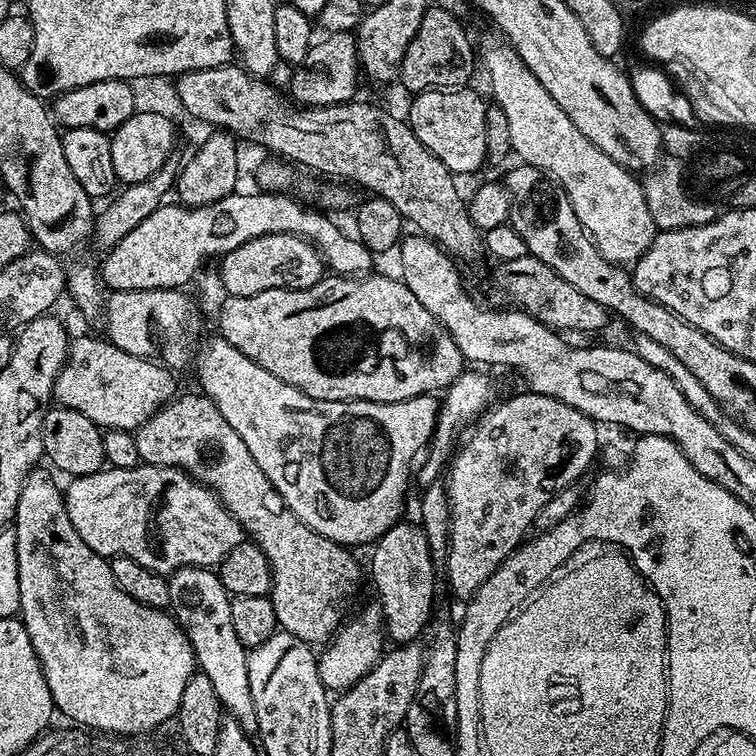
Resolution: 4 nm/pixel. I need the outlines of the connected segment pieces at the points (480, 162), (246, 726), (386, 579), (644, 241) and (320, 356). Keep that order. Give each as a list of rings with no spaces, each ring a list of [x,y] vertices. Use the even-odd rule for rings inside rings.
[[[462,87],[413,95],[406,115],[418,142],[454,174],[481,171],[486,164],[486,100],[468,91]]]
[[[179,568],[167,577],[167,581],[170,615],[190,642],[197,669],[210,678],[221,709],[230,719],[238,722],[238,726],[242,726],[246,735],[255,737],[258,714],[254,714],[254,698],[250,694],[249,649],[238,639],[238,634],[234,634],[234,622],[230,615],[232,596],[211,568]]]
[[[416,522],[395,524],[375,541],[372,550],[372,580],[376,583],[377,594],[380,595],[378,603],[380,613],[384,616],[387,639],[396,646],[419,641],[424,627],[425,632],[429,627],[428,619],[432,616],[432,603],[436,600],[437,565],[426,542],[423,527]]]
[[[507,42],[499,43],[486,45],[484,52],[482,48],[482,68],[488,71],[488,84],[492,87],[491,99],[506,112],[513,153],[517,157],[520,156],[519,159],[523,163],[551,176],[553,181],[563,188],[574,206],[574,214],[578,214],[578,222],[582,222],[597,250],[608,261],[621,266],[635,265],[652,245],[652,239],[658,231],[654,218],[650,218],[650,206],[646,206],[643,183],[629,169],[614,162],[610,154],[602,154],[602,150],[598,150],[598,146],[594,146],[594,142],[590,142],[590,138],[586,138],[586,134],[582,134],[582,130],[578,130],[578,126],[574,126],[574,122],[566,118],[562,106],[558,106],[558,102],[554,102],[554,98],[546,94],[546,86],[542,86],[542,82],[538,82],[538,78],[530,74],[530,70],[522,62],[520,55],[512,49],[512,45]]]
[[[328,274],[309,288],[262,290],[250,298],[228,296],[220,308],[219,335],[242,350],[246,358],[258,362],[262,370],[270,370],[274,378],[282,378],[310,398],[389,404],[447,390],[465,371],[462,350],[446,326],[410,294],[403,279],[376,275],[357,278]]]

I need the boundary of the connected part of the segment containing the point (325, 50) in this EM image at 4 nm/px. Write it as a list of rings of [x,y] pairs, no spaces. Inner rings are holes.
[[[329,32],[313,43],[310,54],[295,69],[290,96],[297,105],[321,108],[331,104],[347,104],[356,92],[356,83],[362,80],[360,55],[352,32]]]

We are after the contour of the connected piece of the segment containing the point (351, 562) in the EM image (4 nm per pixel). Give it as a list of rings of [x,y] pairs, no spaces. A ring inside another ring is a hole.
[[[203,394],[195,395],[177,395],[159,408],[143,426],[135,429],[141,461],[167,468],[180,468],[193,476],[198,483],[205,484],[219,498],[226,511],[243,526],[253,544],[260,547],[262,554],[269,560],[269,569],[272,572],[270,599],[277,625],[283,631],[294,634],[294,638],[302,638],[307,644],[323,645],[336,635],[349,615],[348,607],[360,588],[359,562],[348,553],[351,551],[345,545],[310,530],[306,522],[302,522],[285,506],[270,478],[262,474],[262,466],[254,462],[254,454],[250,454],[246,442],[238,438],[238,430],[234,430],[234,426],[230,426],[230,422],[226,422],[226,418],[218,414],[218,406],[214,406],[212,400]]]

